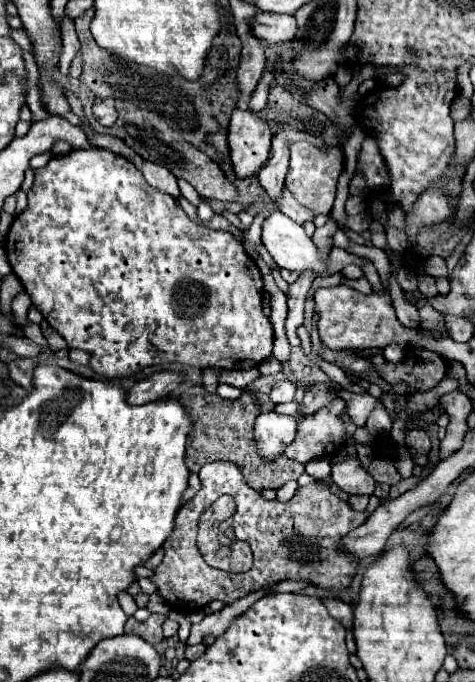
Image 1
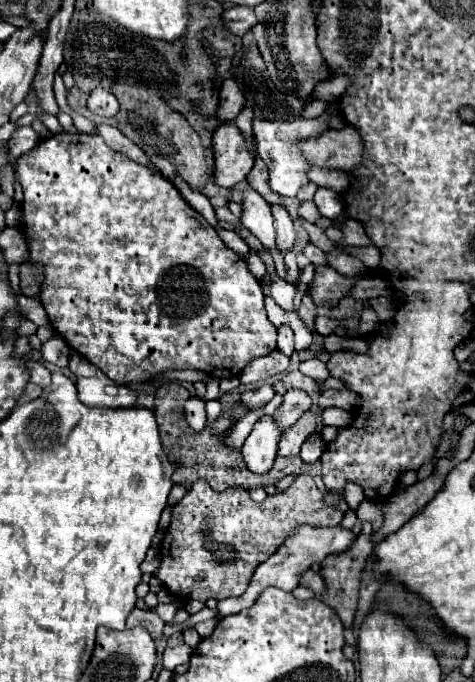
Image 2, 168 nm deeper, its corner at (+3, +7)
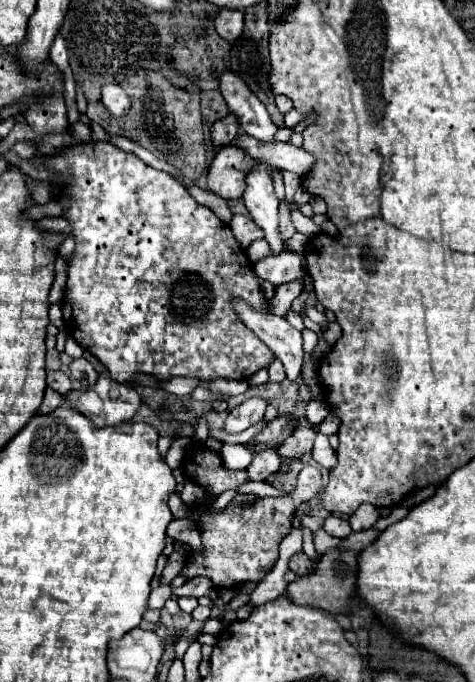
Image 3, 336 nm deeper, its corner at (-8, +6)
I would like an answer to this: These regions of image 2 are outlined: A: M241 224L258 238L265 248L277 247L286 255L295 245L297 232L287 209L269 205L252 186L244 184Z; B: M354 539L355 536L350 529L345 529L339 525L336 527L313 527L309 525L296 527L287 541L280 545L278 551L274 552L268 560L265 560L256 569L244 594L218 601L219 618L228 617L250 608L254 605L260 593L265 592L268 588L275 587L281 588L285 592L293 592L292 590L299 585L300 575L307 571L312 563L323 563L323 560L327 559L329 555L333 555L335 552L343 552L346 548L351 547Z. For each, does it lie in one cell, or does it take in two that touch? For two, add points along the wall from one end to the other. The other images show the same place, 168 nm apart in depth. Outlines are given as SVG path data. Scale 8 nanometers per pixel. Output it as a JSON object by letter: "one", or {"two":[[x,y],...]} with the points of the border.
{"A":{"two":[[271,205],[272,225],[275,230],[277,246]]},"B":"one"}

